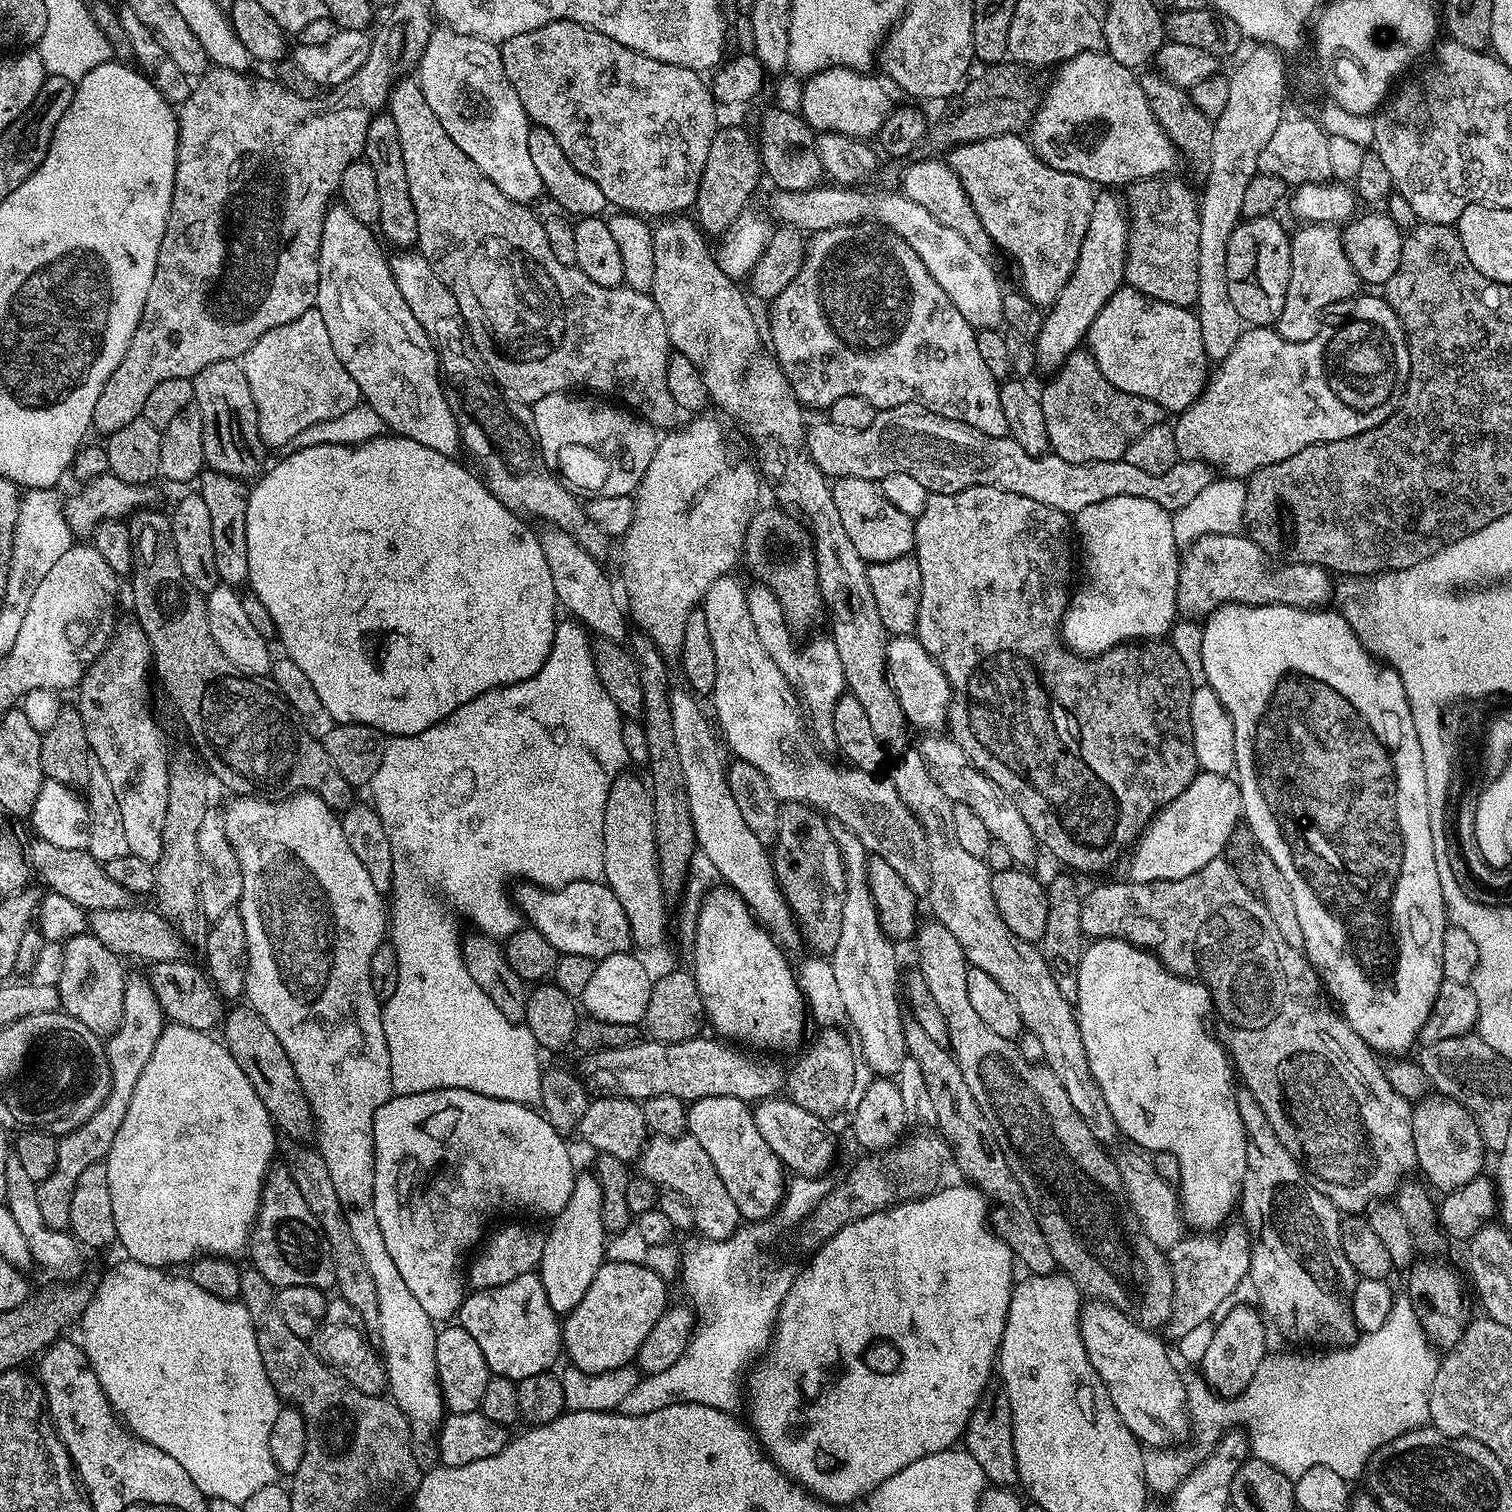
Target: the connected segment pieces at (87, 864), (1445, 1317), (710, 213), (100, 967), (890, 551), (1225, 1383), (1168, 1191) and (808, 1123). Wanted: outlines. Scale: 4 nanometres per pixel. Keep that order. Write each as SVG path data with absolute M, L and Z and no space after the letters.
M36 838L32 845L27 845L26 861L33 873L40 875L43 886L49 892L62 894L62 898L70 898L74 906L84 909L85 913L101 912L102 910L118 910L127 908L130 895L127 890L108 878L101 861L94 859L84 848L62 850L50 842Z
M1420 1258L1407 1269L1408 1275L1408 1289L1406 1295L1414 1308L1414 1314L1420 1319L1420 1327L1427 1339L1431 1341L1437 1349L1447 1350L1453 1348L1458 1342L1458 1338L1462 1338L1464 1327L1468 1325L1470 1313L1468 1308L1464 1305L1464 1288L1466 1292L1466 1284L1460 1276L1448 1264L1443 1264L1443 1259L1440 1258Z
M721 127L710 142L710 155L694 205L694 219L701 232L719 238L736 223L736 219L749 207L748 199L762 181L762 165L757 145L740 128Z
M91 934L72 936L63 941L62 974L56 983L60 995L60 1008L68 1015L78 1018L86 1030L101 1038L115 1032L122 1018L124 982L126 971L120 966L121 957L112 952Z
M839 477L832 484L834 506L838 506L838 515L842 518L842 527L846 530L854 550L868 564L890 562L890 558L902 558L913 555L916 547L916 525L913 517L902 514L886 494L882 494L879 483L866 478Z
M1244 1304L1231 1308L1229 1307L1219 1317L1214 1330L1214 1338L1210 1342L1209 1348L1206 1349L1206 1355L1201 1358L1198 1365L1198 1371L1201 1372L1199 1375L1204 1383L1216 1395L1225 1398L1238 1395L1250 1384L1258 1366L1264 1361L1265 1355L1269 1351L1268 1336L1264 1333L1265 1317L1255 1307L1253 1307L1254 1309L1247 1308Z
M1135 1146L1129 1147L1129 1152L1115 1157L1120 1176L1124 1179L1124 1195L1126 1203L1136 1215L1136 1221L1140 1228L1161 1250L1167 1250L1175 1246L1185 1235L1186 1225L1180 1210L1180 1197L1177 1189L1172 1188L1164 1181L1164 1176L1152 1165L1153 1157L1147 1151Z
M769 1098L759 1101L751 1111L758 1134L762 1134L766 1146L774 1150L774 1154L789 1173L820 1178L835 1162L836 1140L828 1133L828 1128L824 1125L827 1123L821 1117L810 1114L810 1110L802 1110L793 1100L787 1098Z

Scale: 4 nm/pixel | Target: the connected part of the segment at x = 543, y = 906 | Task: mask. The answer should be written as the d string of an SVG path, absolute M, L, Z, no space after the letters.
M579 880L578 882L570 882L566 886L557 888L555 890L545 890L538 887L536 884L531 882L520 882L515 885L516 889L511 889L510 899L518 909L519 915L524 916L531 927L536 928L542 934L542 938L546 938L546 942L550 942L550 946L554 946L554 950L557 954L582 954L586 958L591 960L605 960L610 954L618 954L619 952L629 951L633 947L632 942L632 931L630 930L630 922L626 918L626 912L622 910L622 904L618 902L618 898L614 898L614 890L610 890L608 885L603 882L597 882L595 880Z

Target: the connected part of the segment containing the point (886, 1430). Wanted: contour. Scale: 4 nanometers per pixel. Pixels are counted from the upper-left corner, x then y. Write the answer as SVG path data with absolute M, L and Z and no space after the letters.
M959 1182L953 1188L941 1187L939 1190L933 1190L926 1196L919 1197L914 1200L905 1200L897 1202L892 1207L882 1210L878 1214L870 1214L861 1220L850 1222L848 1226L842 1226L842 1230L838 1230L836 1234L830 1237L819 1248L811 1253L812 1261L805 1266L801 1272L795 1273L790 1290L786 1294L784 1301L780 1303L780 1309L776 1315L776 1326L774 1329L774 1342L769 1344L766 1349L766 1358L759 1361L760 1368L753 1367L746 1376L746 1408L748 1404L748 1420L751 1431L760 1442L761 1448L768 1453L769 1458L774 1461L787 1474L789 1480L800 1485L805 1492L811 1492L818 1500L823 1500L825 1504L839 1506L839 1504L852 1504L855 1500L863 1501L869 1492L872 1492L878 1486L882 1486L882 1482L886 1482L886 1478L890 1478L894 1474L898 1474L898 1470L906 1470L906 1466L910 1466L910 1462L918 1462L918 1458L926 1458L930 1454L938 1454L939 1452L947 1452L953 1447L952 1444L963 1437L970 1414L974 1410L974 1406L980 1401L980 1396L989 1387L988 1379L994 1376L994 1365L998 1360L1000 1343L1004 1337L1004 1327L1006 1326L1006 1318L1008 1317L1008 1307L1010 1306L1010 1298L1014 1287L1014 1279L1012 1280L1012 1264L1014 1268L1014 1257L1012 1251L1003 1244L999 1238L991 1238L992 1240L976 1240L976 1231L980 1228L980 1223L985 1223L986 1208L984 1212L984 1204L986 1205L986 1197L983 1196L976 1188L967 1182Z

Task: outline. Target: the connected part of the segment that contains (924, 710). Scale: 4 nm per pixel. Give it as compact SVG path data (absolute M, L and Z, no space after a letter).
M915 635L893 636L888 641L888 681L913 729L940 730L948 724L952 691L942 666L921 646Z

